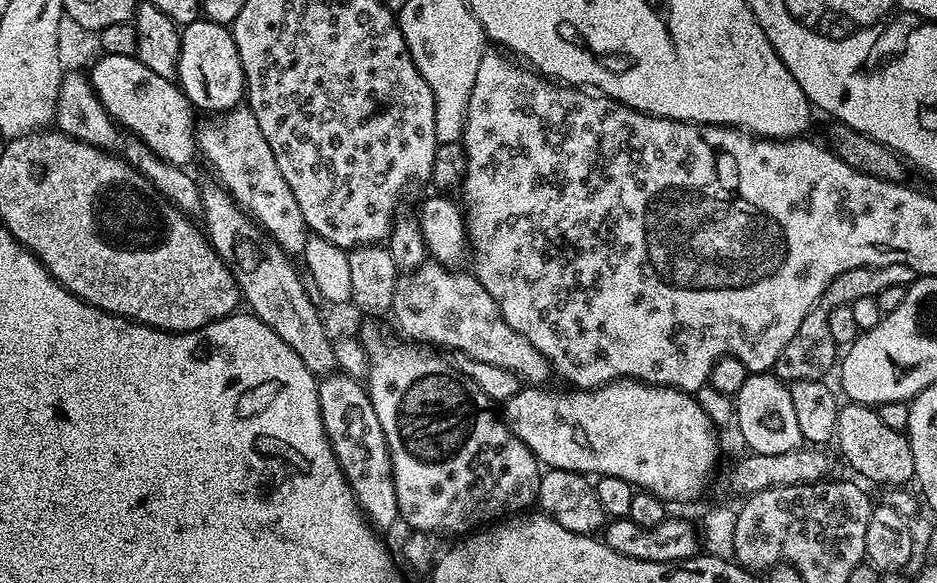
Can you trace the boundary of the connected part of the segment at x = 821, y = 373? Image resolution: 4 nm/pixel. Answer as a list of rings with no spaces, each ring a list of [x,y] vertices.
[[[862,266],[854,270],[846,270],[844,274],[838,274],[818,298],[814,310],[806,314],[806,319],[802,321],[802,326],[798,326],[794,338],[786,342],[786,350],[778,354],[774,375],[783,382],[824,380],[827,372],[831,368],[833,371],[838,364],[838,345],[834,342],[834,338],[830,338],[830,322],[828,321],[830,310],[838,306],[851,306],[858,298],[876,297],[882,294],[882,290],[890,290],[890,286],[907,288],[909,284],[916,281],[916,277],[916,272],[910,270],[910,266]]]

